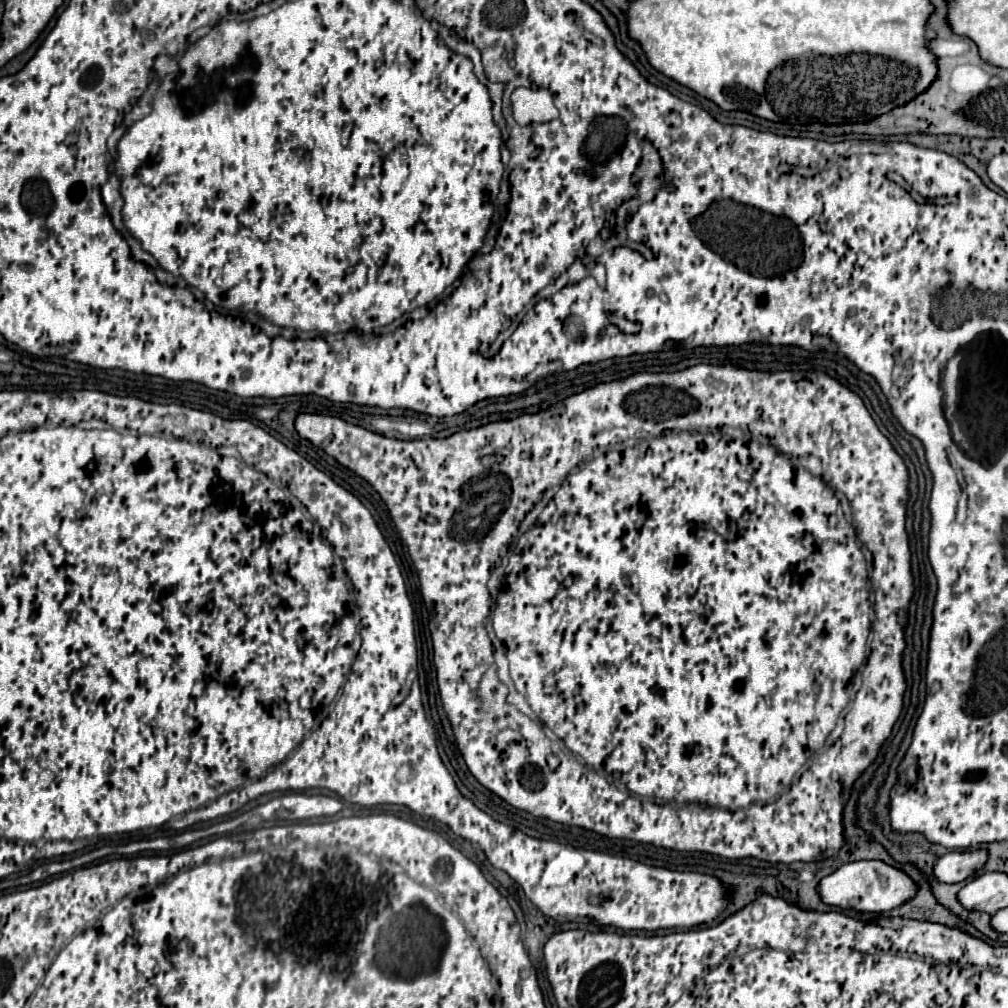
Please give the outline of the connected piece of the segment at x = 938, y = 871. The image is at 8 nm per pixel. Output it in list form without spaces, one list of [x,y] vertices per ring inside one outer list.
[[[987,850],[949,852],[935,862],[933,876],[937,882],[957,884],[971,878],[979,868],[983,868],[983,860],[987,860]]]

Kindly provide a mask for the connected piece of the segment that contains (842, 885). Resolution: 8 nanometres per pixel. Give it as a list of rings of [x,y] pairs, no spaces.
[[[861,860],[861,862],[849,862],[837,868],[833,874],[825,876],[819,886],[817,894],[827,906],[837,906],[843,910],[855,910],[855,912],[887,912],[901,904],[905,904],[909,898],[913,898],[917,892],[917,886],[911,882],[911,878],[879,860]]]

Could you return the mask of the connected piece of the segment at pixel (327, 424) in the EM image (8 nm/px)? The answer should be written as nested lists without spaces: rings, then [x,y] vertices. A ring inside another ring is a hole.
[[[697,364],[693,368],[687,368],[687,370],[681,370],[681,372],[671,372],[671,374],[635,374],[635,376],[629,376],[625,380],[617,380],[617,382],[609,382],[609,384],[597,384],[595,388],[589,388],[581,394],[575,394],[571,398],[567,398],[565,402],[545,410],[545,412],[539,412],[539,414],[523,414],[515,420],[505,420],[505,422],[491,422],[491,424],[485,424],[481,428],[475,428],[475,430],[469,430],[469,432],[457,432],[449,438],[421,438],[421,440],[395,440],[395,438],[385,438],[381,434],[373,434],[365,428],[359,428],[359,426],[353,426],[353,424],[347,424],[343,422],[341,418],[335,418],[335,416],[319,416],[319,414],[301,414],[297,416],[295,420],[295,428],[299,432],[301,438],[313,442],[315,446],[323,448],[329,456],[333,456],[339,464],[343,464],[345,468],[353,470],[355,474],[359,474],[361,478],[365,478],[377,492],[379,496],[383,498],[383,502],[387,504],[389,508],[389,514],[401,534],[401,540],[407,544],[409,548],[409,556],[417,568],[417,574],[419,574],[419,582],[421,582],[421,594],[423,594],[423,600],[425,602],[435,602],[433,606],[433,628],[431,628],[431,636],[433,636],[433,650],[435,650],[435,666],[437,666],[437,684],[439,684],[439,696],[441,696],[441,704],[443,704],[443,710],[447,712],[449,716],[449,722],[451,722],[451,728],[453,728],[453,734],[455,734],[455,740],[457,740],[457,746],[461,750],[461,756],[465,758],[465,764],[467,768],[471,770],[471,774],[487,788],[491,790],[493,794],[501,796],[505,802],[509,802],[513,808],[519,808],[519,810],[527,810],[531,812],[533,816],[539,816],[539,818],[549,818],[553,822],[561,822],[561,824],[567,824],[567,826],[579,826],[579,828],[585,828],[585,830],[595,830],[597,834],[603,834],[607,838],[625,838],[625,840],[635,840],[635,842],[643,842],[643,844],[653,844],[653,846],[661,846],[661,848],[671,848],[671,850],[683,850],[683,852],[707,852],[707,854],[715,854],[715,856],[723,856],[723,858],[757,858],[757,860],[767,860],[767,862],[783,862],[783,864],[793,864],[793,862],[815,862],[815,860],[827,860],[827,858],[833,858],[839,848],[843,846],[843,828],[841,828],[841,814],[843,814],[843,800],[841,800],[841,790],[843,790],[843,784],[853,784],[853,780],[875,760],[877,752],[879,752],[879,746],[883,744],[883,740],[891,734],[891,728],[895,724],[895,720],[899,718],[899,712],[901,712],[901,704],[903,704],[903,692],[905,692],[905,680],[903,680],[903,668],[901,668],[901,654],[903,654],[903,648],[905,648],[905,640],[903,640],[903,628],[897,620],[897,614],[899,610],[907,608],[907,604],[911,602],[911,596],[913,596],[913,576],[911,568],[909,568],[909,542],[907,542],[907,534],[905,534],[905,502],[907,502],[907,468],[901,460],[901,456],[893,450],[893,446],[889,444],[889,440],[879,432],[877,424],[873,422],[871,414],[867,412],[865,404],[861,402],[861,398],[857,394],[853,394],[851,390],[847,390],[845,386],[841,386],[837,380],[829,378],[827,374],[821,374],[821,372],[809,372],[803,374],[803,372],[757,372],[757,370],[743,370],[743,368],[735,368],[735,366],[711,366],[711,364]],[[731,428],[731,430],[749,430],[751,438],[759,438],[759,436],[765,436],[769,440],[769,444],[761,444],[757,440],[751,440],[751,442],[743,442],[743,440],[735,440],[731,438],[725,430]],[[639,434],[665,434],[665,436],[659,436],[659,438],[645,438],[645,440],[639,440]],[[349,450],[359,450],[359,458],[353,460],[349,456]],[[799,456],[817,456],[821,460],[821,466],[823,466],[823,478],[827,482],[827,486],[823,484],[823,480],[811,476],[807,470],[793,470],[791,462],[793,458],[799,458]],[[549,488],[559,488],[557,492],[557,498],[551,500],[551,504],[545,508],[545,512],[541,514],[541,518],[535,522],[533,528],[529,528],[525,534],[521,534],[521,538],[517,540],[517,544],[513,544],[513,552],[509,556],[509,566],[507,566],[507,594],[501,592],[497,594],[497,598],[493,600],[495,608],[491,612],[491,594],[487,590],[487,580],[489,580],[489,572],[495,568],[495,566],[501,565],[501,556],[505,556],[509,551],[509,545],[513,543],[513,538],[517,536],[519,532],[519,524],[521,520],[525,518],[525,514],[535,506],[535,502],[543,496],[545,490]],[[833,492],[841,492],[849,498],[851,503],[851,516],[853,528],[851,528],[851,522],[845,520],[843,516],[843,510],[841,510],[841,504],[837,500],[837,496]],[[787,496],[791,496],[791,524],[787,524]],[[861,544],[869,550],[872,554],[872,573],[871,584],[869,584],[869,578],[867,578],[867,570],[865,570],[865,558],[863,558],[863,552],[861,552]],[[869,592],[875,593],[875,620],[872,624],[872,641],[869,646],[869,655],[867,658],[867,664],[865,664],[865,642],[867,642],[867,636],[869,636],[869,610],[871,610],[871,602],[869,602]],[[489,614],[493,614],[493,630],[497,634],[497,638],[503,640],[503,645],[497,645],[495,647],[495,662],[493,662],[493,668],[495,668],[495,678],[500,679],[509,688],[509,695],[505,691],[505,686],[500,685],[497,682],[495,686],[495,698],[497,698],[497,712],[501,714],[501,718],[515,718],[513,720],[512,729],[519,731],[519,726],[523,728],[529,728],[533,730],[533,726],[539,727],[545,732],[546,736],[552,740],[555,748],[561,748],[560,764],[551,770],[547,766],[546,757],[551,752],[551,749],[547,749],[547,744],[541,744],[541,742],[523,742],[512,743],[505,752],[499,752],[497,750],[497,722],[491,722],[491,690],[489,688],[481,688],[477,692],[471,690],[471,686],[467,684],[466,678],[468,678],[469,672],[482,672],[481,678],[489,672],[489,662],[491,656],[493,656],[493,646],[491,646],[491,638],[487,632],[487,624],[489,624]],[[545,644],[545,666],[537,666],[537,660],[541,662],[541,658],[537,658],[535,654],[539,654],[539,646]],[[865,664],[865,667],[861,671],[862,684],[861,690],[857,692],[855,700],[853,700],[853,706],[851,710],[845,714],[847,716],[847,728],[843,730],[839,742],[835,742],[825,754],[821,754],[821,758],[815,758],[817,750],[823,746],[827,734],[831,732],[831,728],[835,728],[835,722],[837,718],[841,716],[843,708],[847,706],[849,702],[849,686],[851,686],[851,678],[855,676],[855,672]],[[809,760],[811,766],[809,770],[805,770],[797,780],[795,774],[801,770],[803,764],[807,764]],[[557,770],[567,770],[567,776],[587,776],[589,774],[589,780],[567,780],[567,776],[557,776]]]

